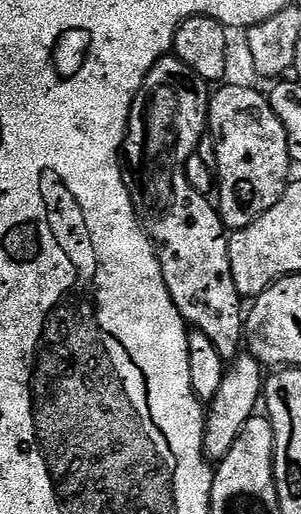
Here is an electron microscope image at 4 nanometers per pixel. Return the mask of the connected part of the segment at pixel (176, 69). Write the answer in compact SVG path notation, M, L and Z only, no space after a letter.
M164 57L159 60L157 65L153 65L153 69L147 75L146 81L141 85L141 89L131 106L131 116L127 122L127 135L123 139L121 162L123 164L123 180L131 194L135 212L139 214L139 221L146 229L147 236L155 244L155 249L159 256L159 264L161 265L161 273L165 277L165 285L169 289L169 297L173 301L173 305L181 313L184 323L190 325L196 331L205 333L205 337L209 337L209 341L213 341L213 349L217 349L217 353L221 353L224 361L234 361L245 347L245 307L242 307L244 304L237 293L237 285L233 285L233 269L229 265L229 249L227 248L229 235L223 226L223 219L218 213L216 204L208 196L197 193L197 189L193 189L193 185L189 185L187 180L187 162L189 157L196 154L198 143L209 127L207 110L211 104L213 91L212 88L209 89L207 87L210 87L208 80L202 79L197 73L193 73L193 69L189 69L189 65L185 65L185 61L174 57Z

